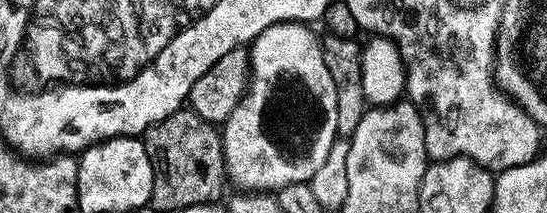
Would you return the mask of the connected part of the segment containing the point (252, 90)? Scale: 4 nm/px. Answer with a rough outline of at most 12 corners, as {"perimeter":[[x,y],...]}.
{"perimeter":[[275,23],[222,124],[247,193],[310,183],[339,135],[308,24]]}

